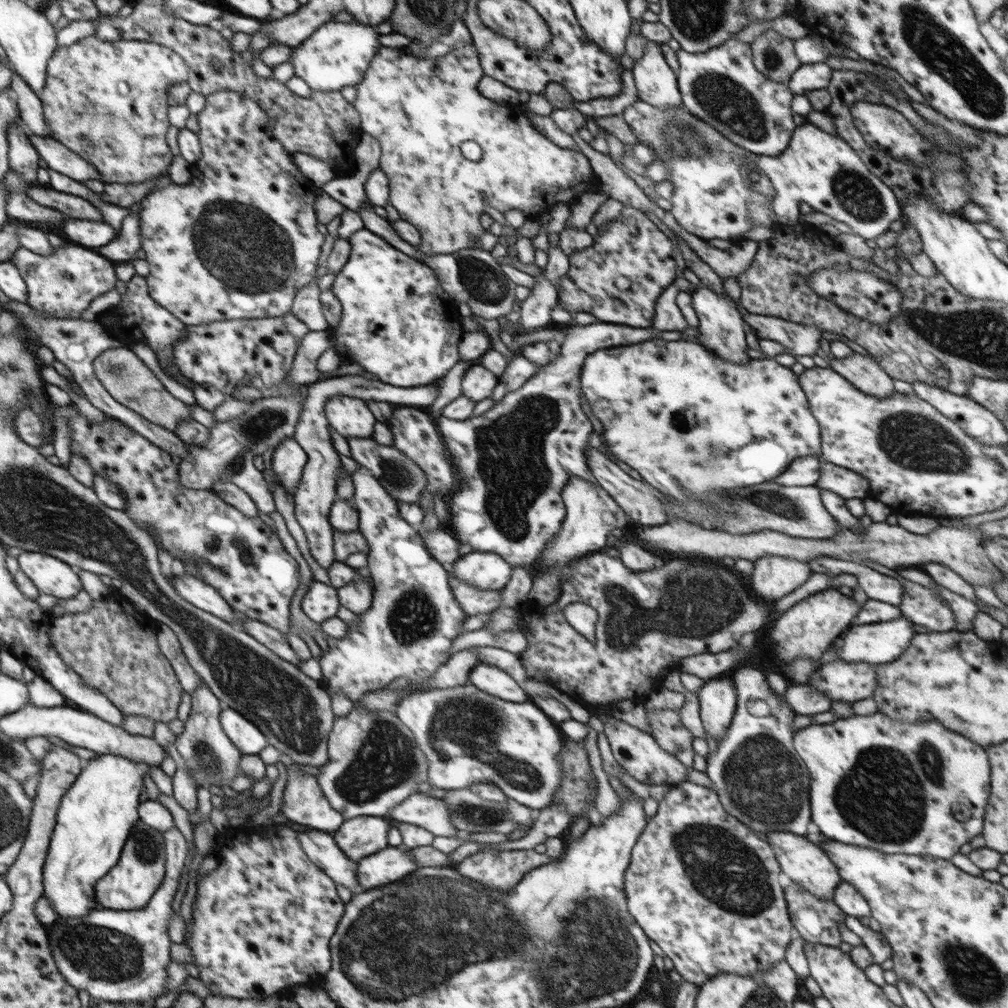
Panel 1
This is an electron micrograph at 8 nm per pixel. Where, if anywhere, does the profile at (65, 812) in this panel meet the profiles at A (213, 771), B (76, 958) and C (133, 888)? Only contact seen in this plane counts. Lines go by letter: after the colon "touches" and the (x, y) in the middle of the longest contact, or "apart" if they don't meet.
A: apart
B: touches (76, 917)
C: touches (115, 863)

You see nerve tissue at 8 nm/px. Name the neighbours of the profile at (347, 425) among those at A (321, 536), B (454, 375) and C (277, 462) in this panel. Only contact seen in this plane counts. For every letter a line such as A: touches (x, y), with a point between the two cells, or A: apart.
A: touches (335, 395)
B: apart
C: apart

